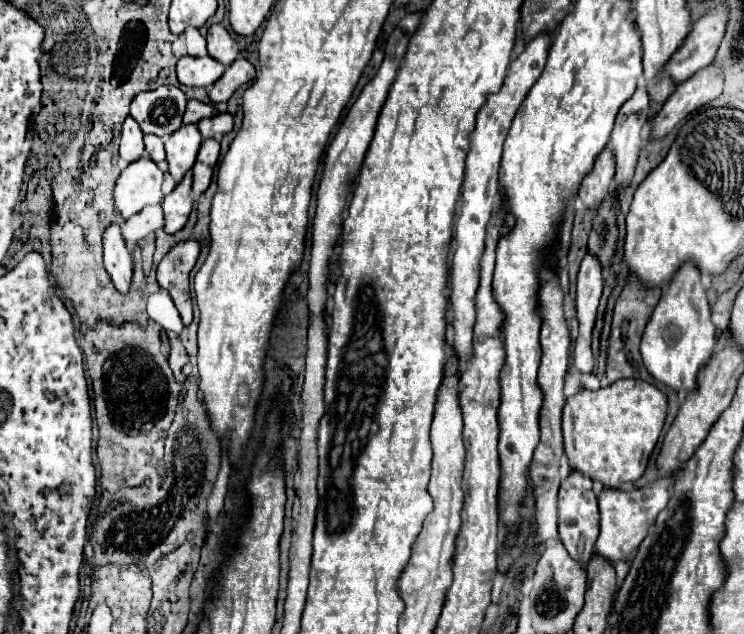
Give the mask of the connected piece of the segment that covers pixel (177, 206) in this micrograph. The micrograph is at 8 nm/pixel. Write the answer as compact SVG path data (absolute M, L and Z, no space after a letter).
M188 172L182 182L162 200L162 208L164 208L164 232L166 234L174 234L178 232L186 220L188 214L192 210L192 200L190 200L190 190L192 190L192 172Z

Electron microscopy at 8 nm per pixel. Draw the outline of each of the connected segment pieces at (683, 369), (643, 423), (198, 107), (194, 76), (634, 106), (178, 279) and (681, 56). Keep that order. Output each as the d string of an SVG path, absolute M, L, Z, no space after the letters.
M686 264L668 284L664 296L650 322L646 324L640 352L646 370L674 392L694 392L698 388L698 374L710 362L716 344L716 328L710 320L710 306L700 284L700 274L694 264Z
M616 380L596 392L582 390L566 400L562 416L564 452L568 466L584 476L616 488L622 482L636 482L660 438L666 418L666 396L644 380Z
M188 100L188 108L184 114L184 124L196 124L202 118L210 118L216 116L218 110L214 104L204 104L200 100Z
M182 56L178 62L178 80L186 86L212 86L226 66L210 56Z
M638 86L634 96L630 100L626 100L626 104L620 108L614 130L610 134L610 148L612 148L614 160L616 160L616 176L614 176L614 196L616 198L620 198L626 192L626 188L630 186L630 180L632 180L636 164L638 164L640 150L648 142L648 116L650 116L648 92L644 86Z
M190 238L186 242L178 242L158 264L158 284L166 288L182 316L184 324L192 322L192 300L190 300L190 270L196 264L200 254L198 240Z
M718 6L702 16L682 46L672 54L668 64L664 64L664 72L672 78L674 86L682 84L686 78L694 76L694 72L706 68L720 46L726 28L726 8Z

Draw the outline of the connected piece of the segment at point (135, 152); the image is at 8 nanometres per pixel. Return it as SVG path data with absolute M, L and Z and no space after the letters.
M128 116L124 120L124 126L122 126L122 138L120 138L120 158L124 162L134 162L138 158L142 158L144 154L144 134L142 130L138 128L138 122Z

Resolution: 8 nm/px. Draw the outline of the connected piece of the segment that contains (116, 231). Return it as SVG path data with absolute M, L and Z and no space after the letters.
M114 222L110 224L110 228L106 228L102 242L104 242L104 266L112 276L114 286L120 292L128 292L132 280L132 254L120 232L120 222Z

